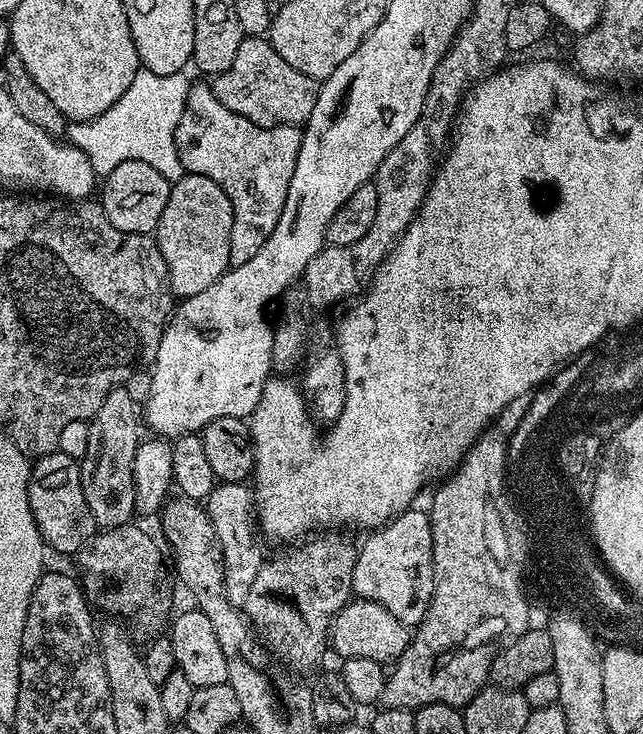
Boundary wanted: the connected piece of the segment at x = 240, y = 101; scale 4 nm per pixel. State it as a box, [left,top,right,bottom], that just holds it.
[210,36,318,128]

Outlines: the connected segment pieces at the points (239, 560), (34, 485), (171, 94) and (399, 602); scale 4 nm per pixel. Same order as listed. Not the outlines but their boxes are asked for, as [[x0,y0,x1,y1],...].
[[206,482,266,605],[28,451,98,554],[67,67,190,182],[352,510,434,626]]

